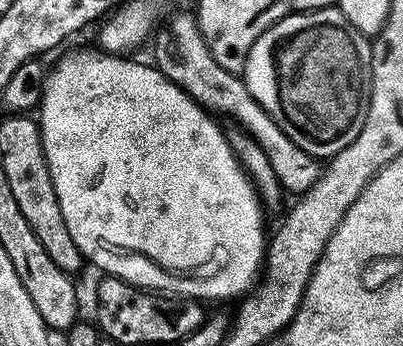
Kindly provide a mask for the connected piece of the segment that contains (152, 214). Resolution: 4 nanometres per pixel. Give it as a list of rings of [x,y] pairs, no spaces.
[[[100,48],[73,50],[54,64],[53,71],[50,69],[44,75],[39,103],[41,143],[47,168],[51,172],[55,196],[59,196],[59,208],[63,208],[67,232],[71,232],[71,240],[75,240],[86,263],[94,262],[99,269],[105,270],[101,272],[106,275],[121,278],[143,290],[162,296],[204,300],[206,303],[221,302],[224,298],[240,299],[253,289],[265,260],[267,230],[265,234],[265,218],[261,215],[263,202],[259,191],[253,185],[253,179],[241,166],[241,161],[233,155],[233,149],[225,139],[225,130],[213,123],[214,115],[203,109],[195,99],[185,95],[171,79],[163,76],[163,72],[158,70],[156,65],[148,61],[132,62],[131,59],[129,56],[107,54]]]

